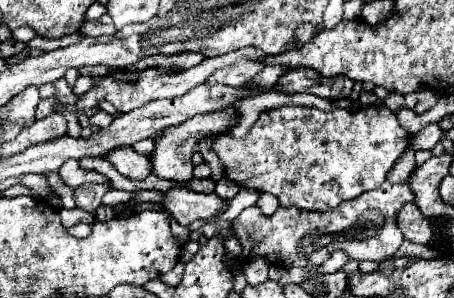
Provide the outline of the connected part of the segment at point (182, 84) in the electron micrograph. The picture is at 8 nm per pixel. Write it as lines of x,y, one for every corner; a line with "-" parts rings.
244,48
244,50
230,52
230,54
220,54
220,56
214,56
214,58
206,58
204,62
200,62
200,64
194,66
194,68
188,68
188,70
186,70
184,74
180,74
180,76
162,76
162,72
158,72
158,70
154,70
154,68
148,68
148,70
140,72
140,76
138,76
134,82
122,82
122,80
114,80
114,78
108,76
108,78
100,80
94,88
90,88
86,94
82,94
80,100
74,104
74,108
76,108
76,114
82,114
86,108
92,108
92,106
96,106
100,100
108,98
108,102
110,102
112,106
116,106
120,114
126,114
126,112
132,112
132,110
140,108
140,106
144,106
144,104
148,104
148,102
152,102
152,100
182,96
182,94
186,94
188,90
192,90
194,86
204,84
206,78
208,78
214,70
218,70
218,68
222,68
222,66
228,66
228,64
234,64
234,62
240,60
240,58
262,58
262,56
268,56
268,54
264,54
264,52
256,50
256,48

